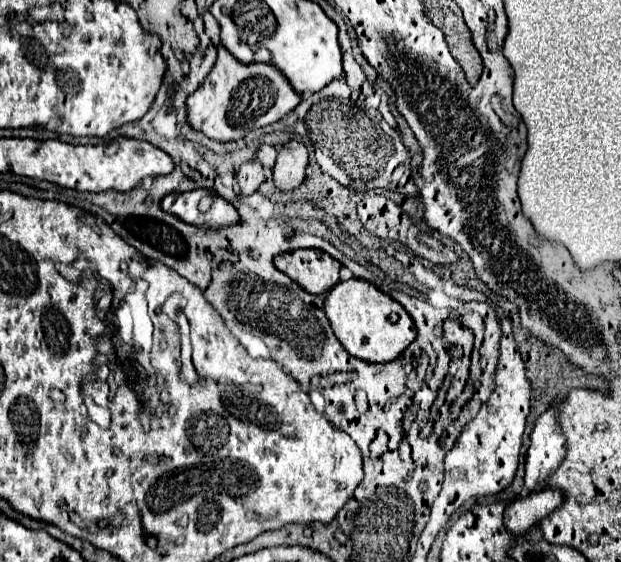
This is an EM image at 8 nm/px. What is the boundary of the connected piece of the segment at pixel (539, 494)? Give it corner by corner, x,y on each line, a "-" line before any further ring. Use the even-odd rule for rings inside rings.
540,489
510,503
504,513
504,527
512,535
526,535
540,519
562,505
564,497
558,489

